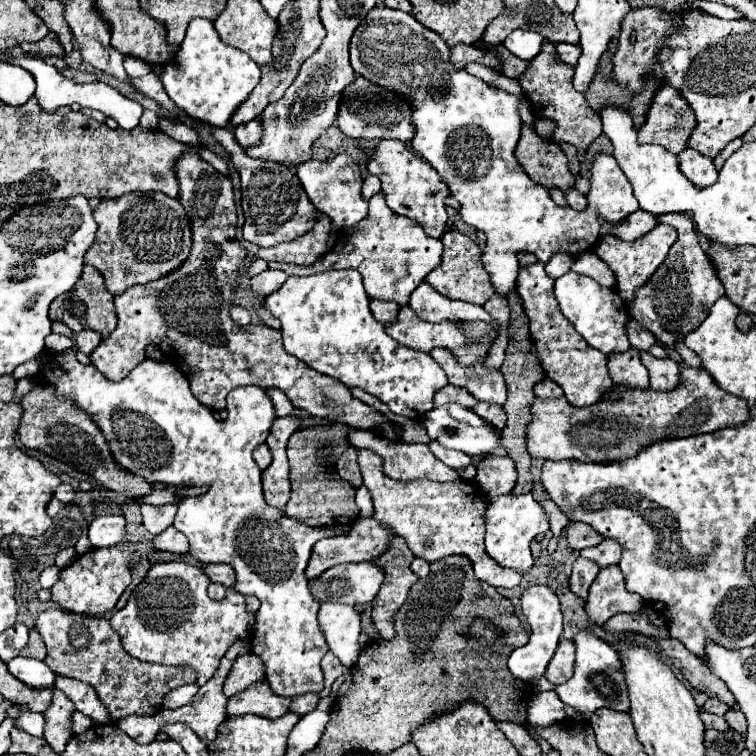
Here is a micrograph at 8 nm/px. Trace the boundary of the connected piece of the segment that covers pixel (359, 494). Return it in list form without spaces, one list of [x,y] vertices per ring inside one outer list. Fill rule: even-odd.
[[[364,485],[356,489],[356,505],[360,509],[360,517],[372,517],[372,511],[374,511],[372,509],[372,495],[368,493],[368,489],[364,489]]]

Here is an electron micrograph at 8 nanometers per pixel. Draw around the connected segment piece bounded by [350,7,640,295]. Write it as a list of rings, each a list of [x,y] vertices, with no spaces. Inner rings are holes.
[[[388,7],[370,9],[350,39],[350,63],[352,69],[364,79],[392,89],[402,99],[406,97],[406,103],[412,109],[412,127],[416,129],[410,141],[410,149],[426,159],[440,173],[442,181],[450,189],[450,195],[460,201],[462,221],[486,233],[486,249],[482,253],[482,261],[498,293],[506,295],[512,289],[516,281],[516,257],[520,251],[536,255],[542,263],[548,263],[548,259],[556,253],[568,253],[576,257],[596,245],[598,219],[618,225],[640,209],[628,177],[618,167],[614,155],[608,153],[596,153],[592,161],[586,209],[576,211],[568,205],[556,205],[550,199],[548,191],[542,185],[534,183],[524,173],[524,169],[520,169],[514,157],[522,125],[522,119],[518,115],[518,99],[470,75],[466,69],[456,69],[450,63],[450,47],[444,43],[444,39],[418,23],[412,15]]]

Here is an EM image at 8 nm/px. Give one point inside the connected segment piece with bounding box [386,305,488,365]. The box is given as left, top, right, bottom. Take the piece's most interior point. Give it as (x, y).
(410, 330)

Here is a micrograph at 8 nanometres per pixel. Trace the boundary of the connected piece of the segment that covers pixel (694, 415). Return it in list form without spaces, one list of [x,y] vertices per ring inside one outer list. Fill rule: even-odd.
[[[684,361],[678,365],[680,365],[680,383],[672,391],[654,391],[652,387],[636,389],[620,383],[608,389],[606,399],[600,399],[594,405],[580,407],[580,409],[568,403],[564,397],[550,399],[550,401],[536,399],[532,403],[532,423],[528,425],[528,453],[536,459],[550,459],[550,461],[568,459],[568,461],[580,461],[580,463],[610,463],[610,461],[636,457],[642,449],[662,439],[680,439],[680,437],[690,437],[700,433],[712,433],[726,425],[740,425],[748,419],[748,405],[744,399],[722,391],[704,369],[690,367]],[[612,389],[620,389],[618,401],[610,395]]]

